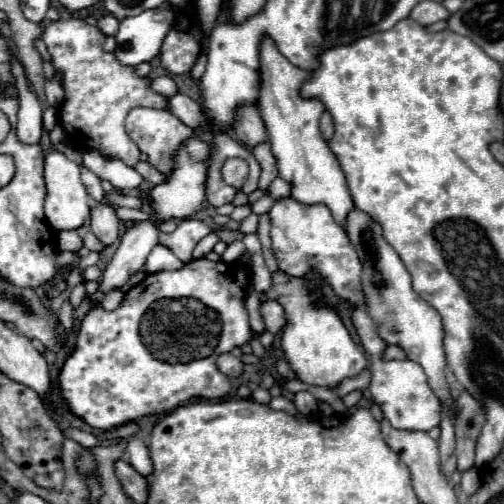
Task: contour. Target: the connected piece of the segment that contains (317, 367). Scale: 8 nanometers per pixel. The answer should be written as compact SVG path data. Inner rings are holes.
M276 273L272 277L270 297L280 301L286 311L286 325L282 333L282 349L290 369L296 377L308 385L334 389L346 377L356 377L366 369L364 351L352 341L344 323L336 315L336 311L328 307L316 305L316 299L310 297L308 285L304 279L286 277L284 273Z

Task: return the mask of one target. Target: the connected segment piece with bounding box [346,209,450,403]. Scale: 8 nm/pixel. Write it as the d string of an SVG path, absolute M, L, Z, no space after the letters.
M352 209L346 217L346 231L348 237L362 261L362 287L368 299L368 313L378 325L380 337L388 345L400 345L410 361L416 361L418 365L424 367L428 375L428 383L438 395L440 401L450 403L450 393L448 393L448 375L446 375L446 359L444 359L444 349L442 349L442 321L418 293L412 289L412 279L408 269L404 267L402 259L394 251L394 247L384 239L382 235L382 225L374 221L368 213L360 209Z

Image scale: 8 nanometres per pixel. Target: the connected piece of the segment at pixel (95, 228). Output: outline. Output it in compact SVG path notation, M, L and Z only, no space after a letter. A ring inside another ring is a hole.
M96 205L92 209L92 217L90 217L90 227L92 233L100 239L100 243L104 243L106 247L112 245L118 239L118 217L114 213L114 209L110 205Z

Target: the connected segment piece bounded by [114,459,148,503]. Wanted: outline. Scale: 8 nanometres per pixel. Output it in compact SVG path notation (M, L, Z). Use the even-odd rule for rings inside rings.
M118 459L114 463L114 471L116 471L116 477L120 479L124 491L128 497L132 497L134 501L138 503L144 503L146 501L146 477L142 477L130 463L126 463L124 459Z

